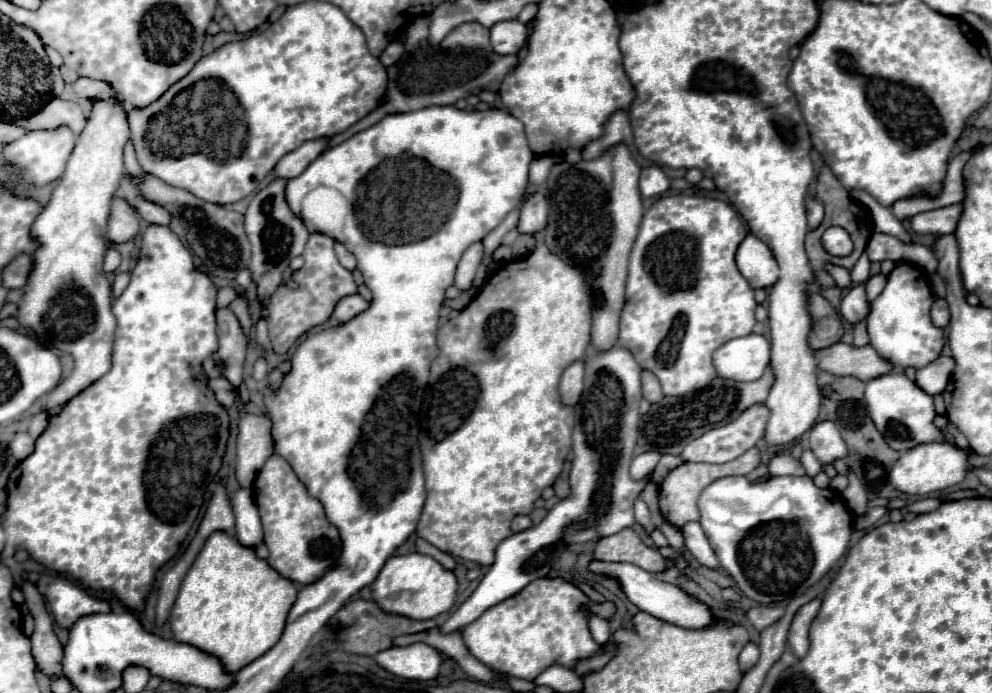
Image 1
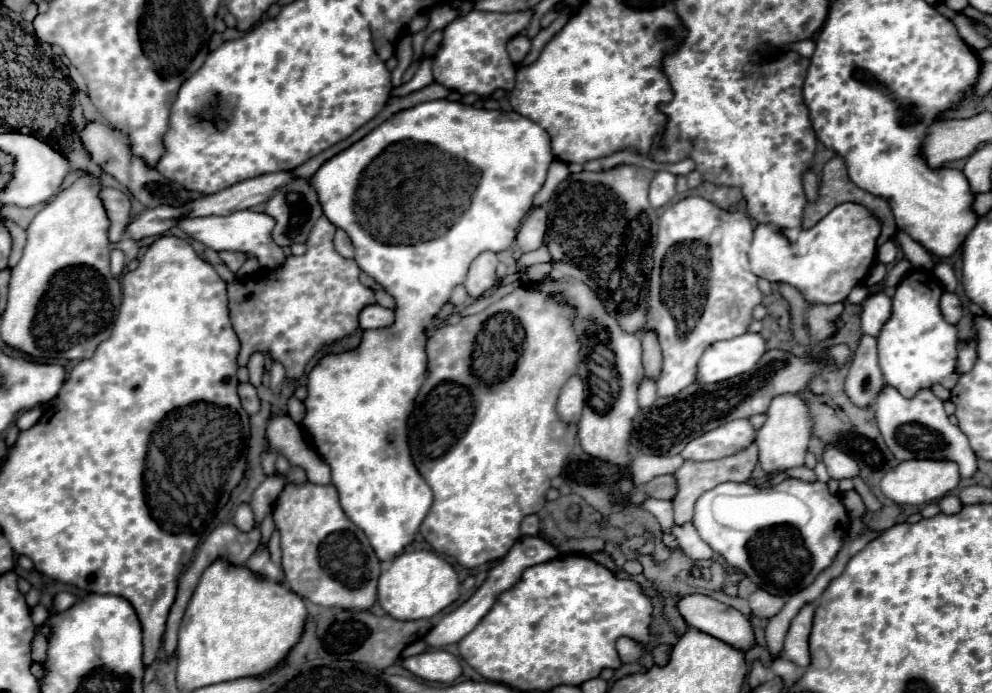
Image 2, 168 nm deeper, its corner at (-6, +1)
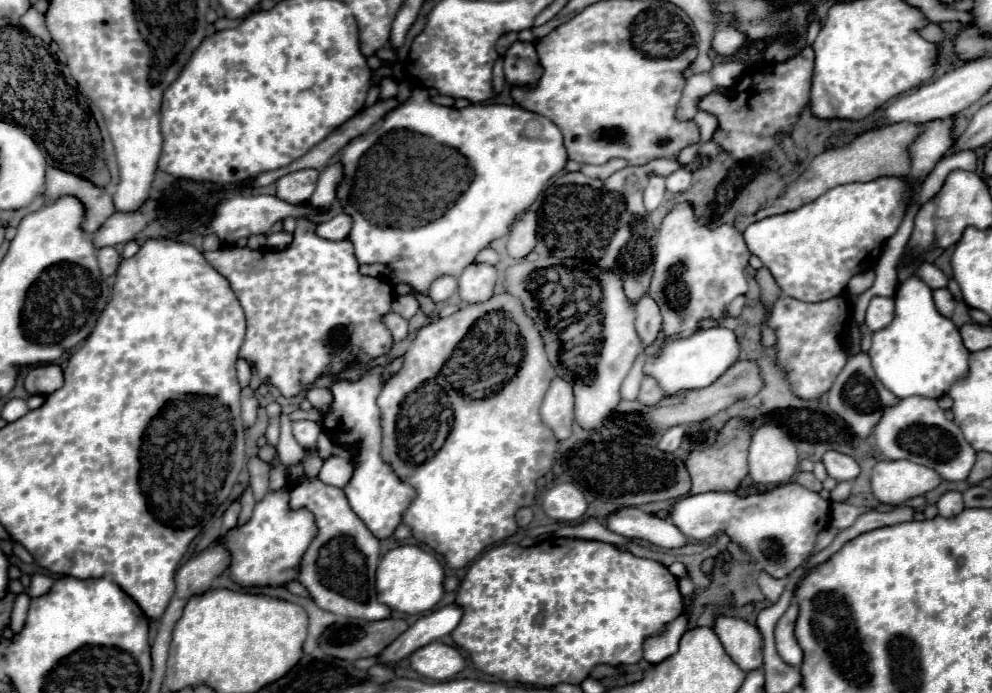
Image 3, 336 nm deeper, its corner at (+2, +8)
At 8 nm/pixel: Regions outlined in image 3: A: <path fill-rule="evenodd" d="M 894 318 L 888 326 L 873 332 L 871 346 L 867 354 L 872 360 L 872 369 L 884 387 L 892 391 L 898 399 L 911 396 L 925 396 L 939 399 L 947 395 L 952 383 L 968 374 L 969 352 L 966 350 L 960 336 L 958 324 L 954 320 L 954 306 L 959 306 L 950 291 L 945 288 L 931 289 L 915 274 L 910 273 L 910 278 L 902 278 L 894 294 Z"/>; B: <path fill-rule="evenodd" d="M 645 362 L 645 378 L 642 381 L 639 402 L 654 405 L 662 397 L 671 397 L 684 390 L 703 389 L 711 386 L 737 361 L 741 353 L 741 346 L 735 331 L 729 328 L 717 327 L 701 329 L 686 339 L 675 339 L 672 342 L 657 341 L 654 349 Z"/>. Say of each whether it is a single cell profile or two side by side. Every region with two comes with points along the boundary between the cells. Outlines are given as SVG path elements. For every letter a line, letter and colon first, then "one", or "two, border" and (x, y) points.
A: two, border (933, 289), (932, 299), (937, 311), (953, 318)
B: two, border (645, 375), (647, 374), (655, 379), (665, 396)

